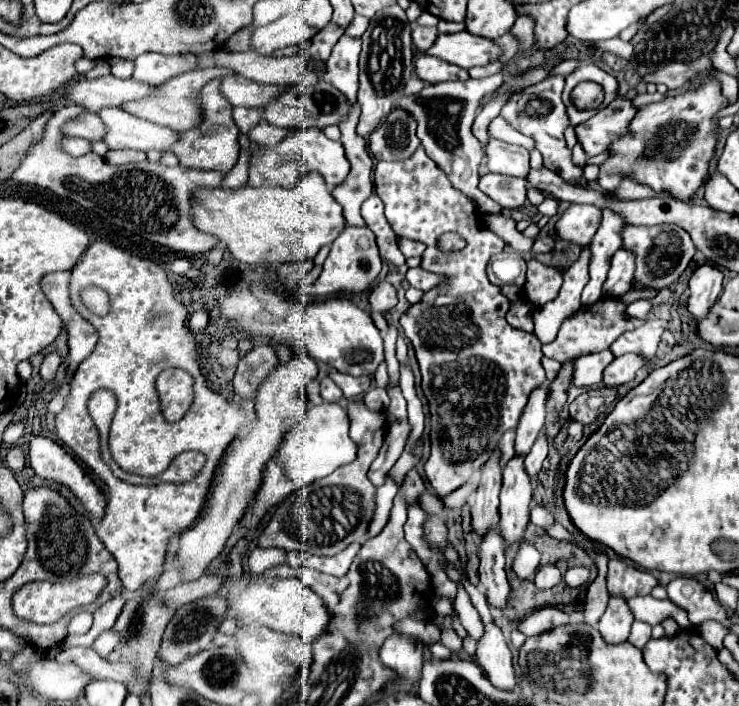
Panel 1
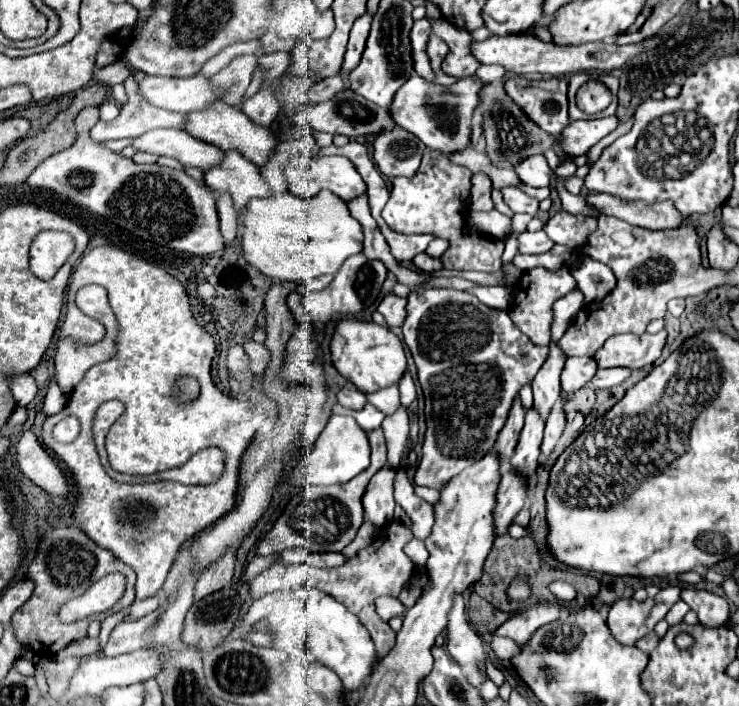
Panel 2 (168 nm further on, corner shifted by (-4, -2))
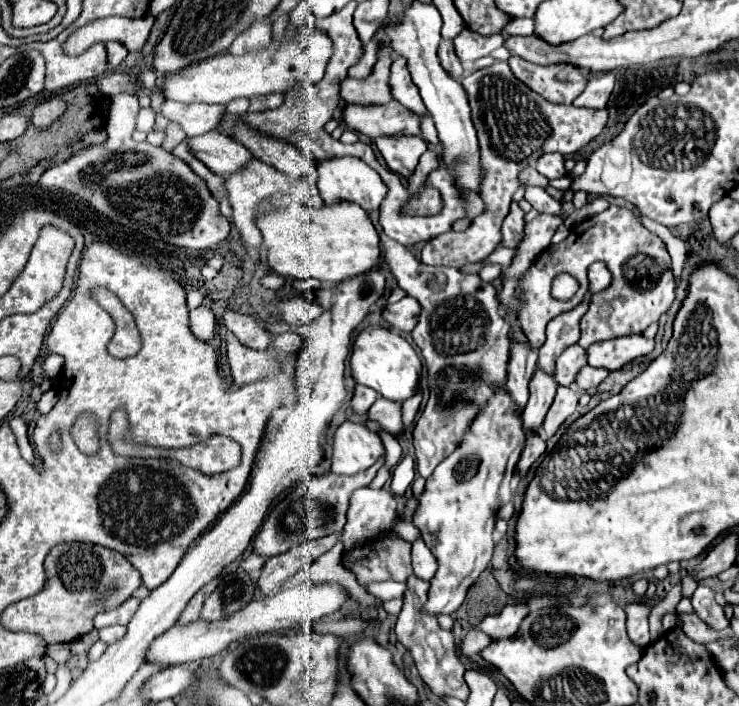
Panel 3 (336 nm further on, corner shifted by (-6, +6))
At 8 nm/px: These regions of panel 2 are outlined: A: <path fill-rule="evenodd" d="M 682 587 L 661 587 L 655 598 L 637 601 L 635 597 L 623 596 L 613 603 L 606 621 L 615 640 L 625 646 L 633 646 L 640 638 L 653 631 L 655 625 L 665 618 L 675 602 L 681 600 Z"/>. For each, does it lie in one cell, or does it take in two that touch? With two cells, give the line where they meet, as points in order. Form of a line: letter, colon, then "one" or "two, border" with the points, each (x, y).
A: one

